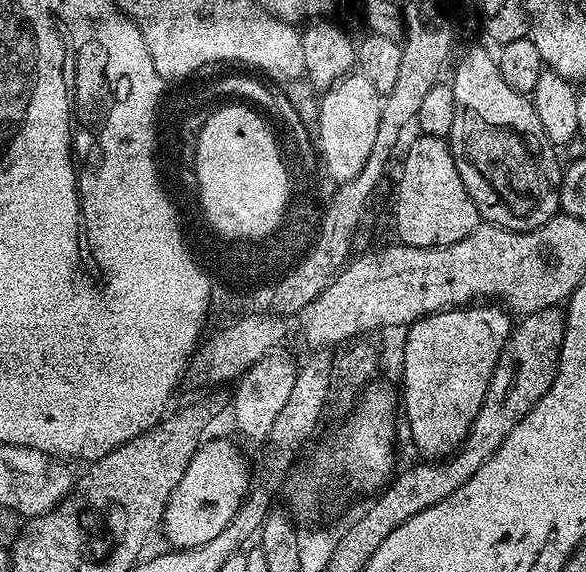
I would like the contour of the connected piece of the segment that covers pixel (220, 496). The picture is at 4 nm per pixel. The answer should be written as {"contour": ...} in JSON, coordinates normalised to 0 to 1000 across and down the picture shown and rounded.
{"contour":[[[384,766],[352,771],[333,790],[326,811],[319,811],[312,839],[305,839],[299,860],[288,869],[278,907],[282,941],[290,948],[287,953],[305,962],[329,960],[374,937],[374,930],[398,913],[398,899],[415,876],[411,862],[423,850],[425,822],[410,790]]]}

